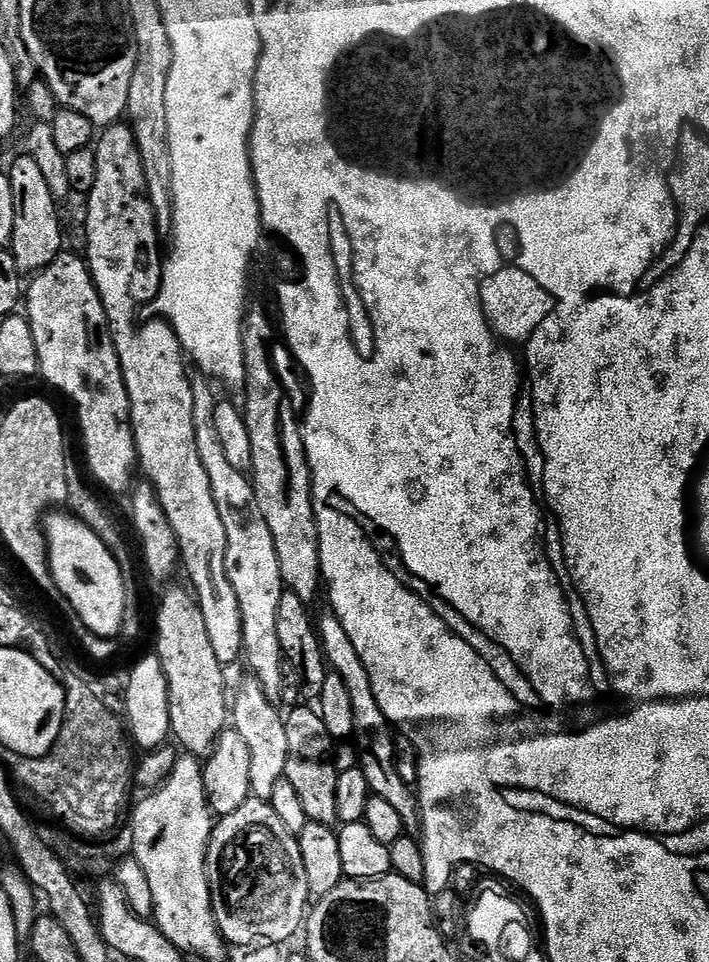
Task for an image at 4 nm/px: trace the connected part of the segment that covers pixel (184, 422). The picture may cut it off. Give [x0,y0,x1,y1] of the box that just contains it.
[84,122,244,666]

